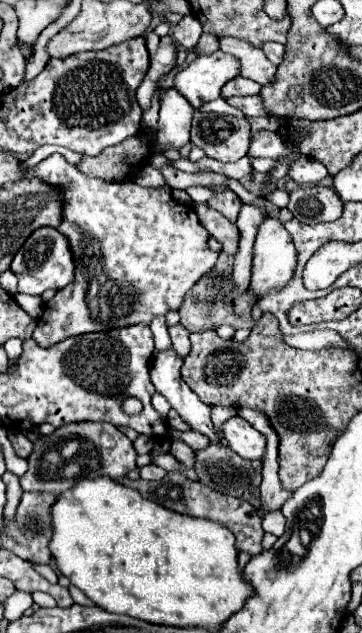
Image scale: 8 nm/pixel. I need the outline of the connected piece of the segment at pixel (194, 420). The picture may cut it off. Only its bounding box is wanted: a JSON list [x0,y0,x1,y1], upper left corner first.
[150,348,226,444]

